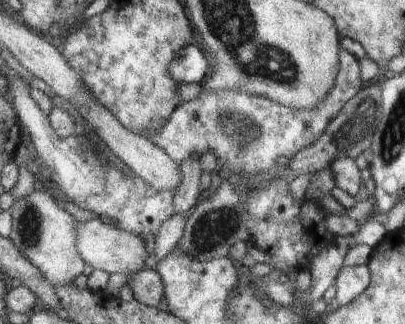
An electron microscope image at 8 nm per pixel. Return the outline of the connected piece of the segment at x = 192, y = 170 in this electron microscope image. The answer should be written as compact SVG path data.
M190 158L180 165L182 181L176 190L173 191L172 200L175 214L189 214L190 210L203 198L199 189L199 179L202 175L200 159Z

